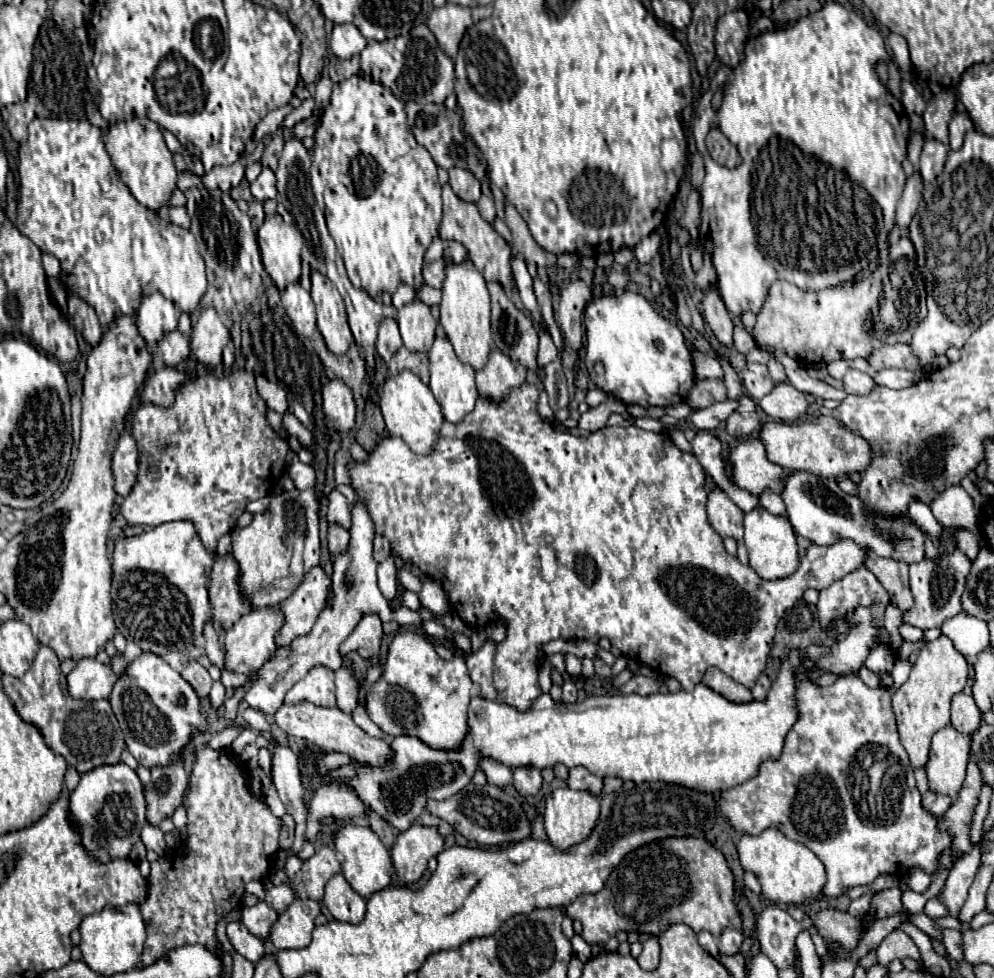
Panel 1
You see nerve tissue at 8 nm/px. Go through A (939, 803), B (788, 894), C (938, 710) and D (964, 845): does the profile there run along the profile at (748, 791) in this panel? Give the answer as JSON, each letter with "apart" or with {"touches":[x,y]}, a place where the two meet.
{"A":{"touches":[927,809]},"B":{"touches":[799,843]},"C":{"touches":[898,733]},"D":{"touches":[951,840]}}

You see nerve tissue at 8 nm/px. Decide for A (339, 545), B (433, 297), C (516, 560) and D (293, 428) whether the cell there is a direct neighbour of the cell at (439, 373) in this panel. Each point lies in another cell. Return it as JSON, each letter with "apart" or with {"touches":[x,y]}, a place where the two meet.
{"A":"apart","B":"apart","C":{"touches":[466,415]},"D":"apart"}

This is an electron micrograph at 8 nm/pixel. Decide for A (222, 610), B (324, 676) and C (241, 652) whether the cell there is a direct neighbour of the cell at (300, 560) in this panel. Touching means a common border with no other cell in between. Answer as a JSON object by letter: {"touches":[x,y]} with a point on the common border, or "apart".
{"A":{"touches":[240,579]},"B":"apart","C":{"touches":[267,606]}}

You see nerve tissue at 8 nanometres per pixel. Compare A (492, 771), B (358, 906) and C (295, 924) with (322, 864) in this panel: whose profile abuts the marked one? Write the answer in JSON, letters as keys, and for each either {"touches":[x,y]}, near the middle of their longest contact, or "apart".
{"A":"apart","B":{"touches":[326,883]},"C":{"touches":[308,898]}}

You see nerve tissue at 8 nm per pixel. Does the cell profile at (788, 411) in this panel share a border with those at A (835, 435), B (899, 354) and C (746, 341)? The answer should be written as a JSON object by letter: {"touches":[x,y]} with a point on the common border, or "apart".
{"A":{"touches":[786,421]},"B":"apart","C":"apart"}

